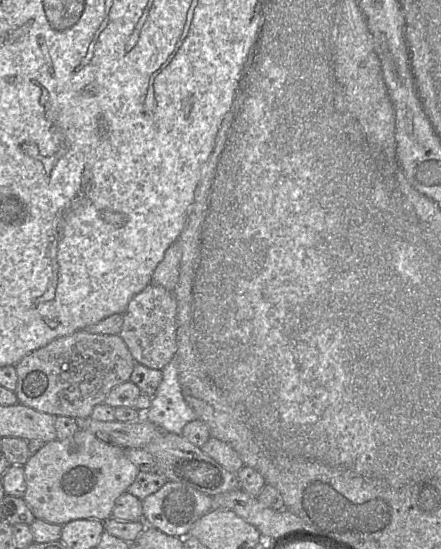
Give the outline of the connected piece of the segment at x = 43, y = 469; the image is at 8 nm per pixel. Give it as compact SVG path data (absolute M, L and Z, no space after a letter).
M79 429L68 439L46 442L23 466L26 492L24 501L36 519L65 525L77 519L97 519L107 521L119 496L125 493L135 481L139 468L126 456L125 449L99 439L94 433Z

